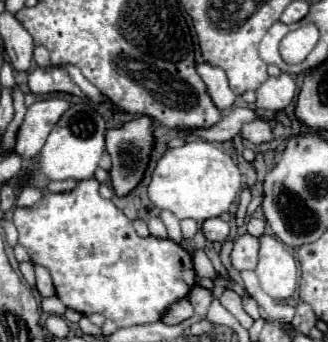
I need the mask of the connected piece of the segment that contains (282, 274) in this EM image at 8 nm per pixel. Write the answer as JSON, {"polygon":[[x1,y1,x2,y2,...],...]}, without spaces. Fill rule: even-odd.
{"polygon":[[269,234,261,236,259,264,255,268,261,288,275,300,287,300,297,288,297,264,287,246]]}

